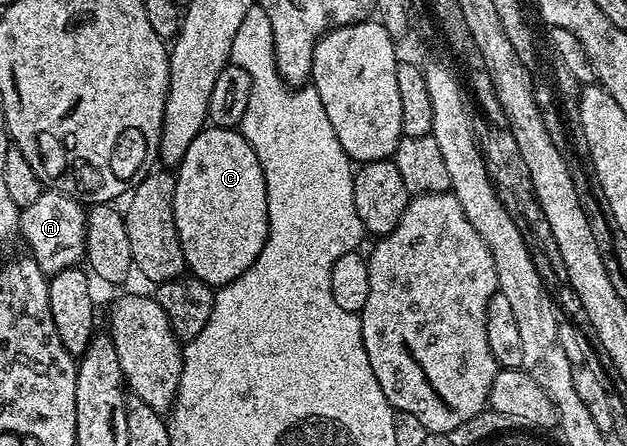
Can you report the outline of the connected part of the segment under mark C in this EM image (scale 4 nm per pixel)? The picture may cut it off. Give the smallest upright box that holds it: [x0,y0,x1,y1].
[173,127,269,287]

